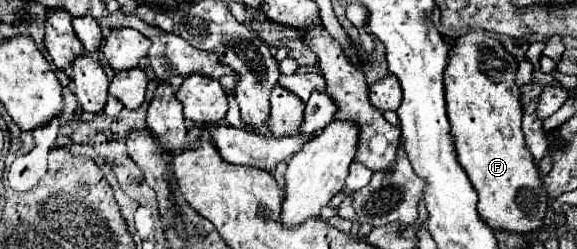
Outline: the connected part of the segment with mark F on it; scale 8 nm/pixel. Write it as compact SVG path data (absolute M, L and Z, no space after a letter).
M473 28L465 36L455 40L453 54L447 60L445 68L445 102L447 116L451 122L451 138L455 146L457 160L461 168L467 172L473 188L479 194L477 212L491 228L503 228L511 232L533 232L547 224L547 192L543 192L543 184L539 178L539 170L535 168L535 160L525 146L521 132L523 108L519 100L519 86L515 84L517 60L509 58L499 40L489 38L489 32L483 28Z

